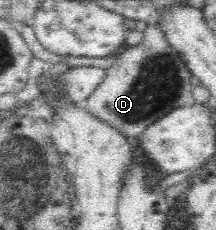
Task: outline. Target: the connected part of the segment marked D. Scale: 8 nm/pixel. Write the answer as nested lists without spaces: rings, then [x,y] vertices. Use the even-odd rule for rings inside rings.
[[[147,24],[147,30],[142,33],[144,37],[140,44],[126,45],[118,52],[117,60],[106,69],[105,78],[87,96],[84,106],[88,113],[93,114],[93,117],[97,117],[107,125],[117,129],[119,133],[132,142],[148,126],[151,126],[153,122],[158,121],[171,110],[182,106],[191,106],[195,103],[193,100],[194,84],[191,83],[192,74],[183,57],[167,42],[163,31],[158,26]]]

